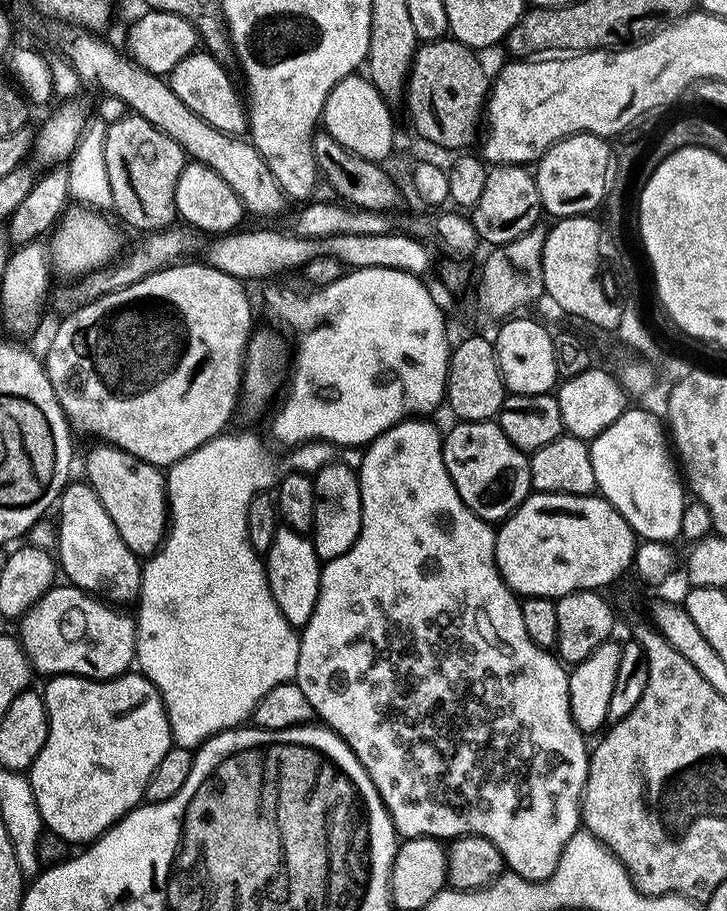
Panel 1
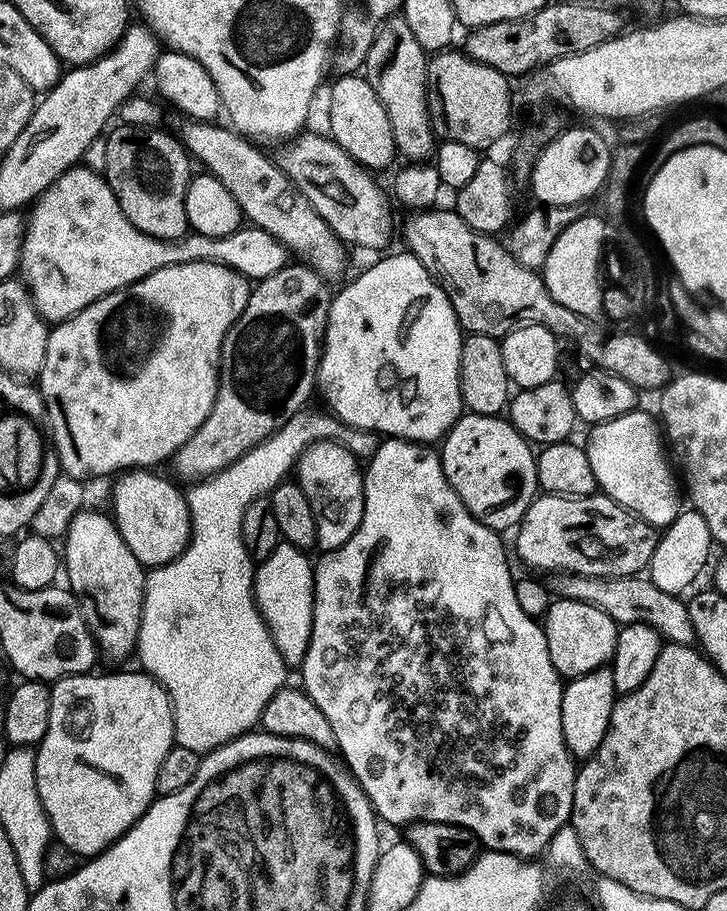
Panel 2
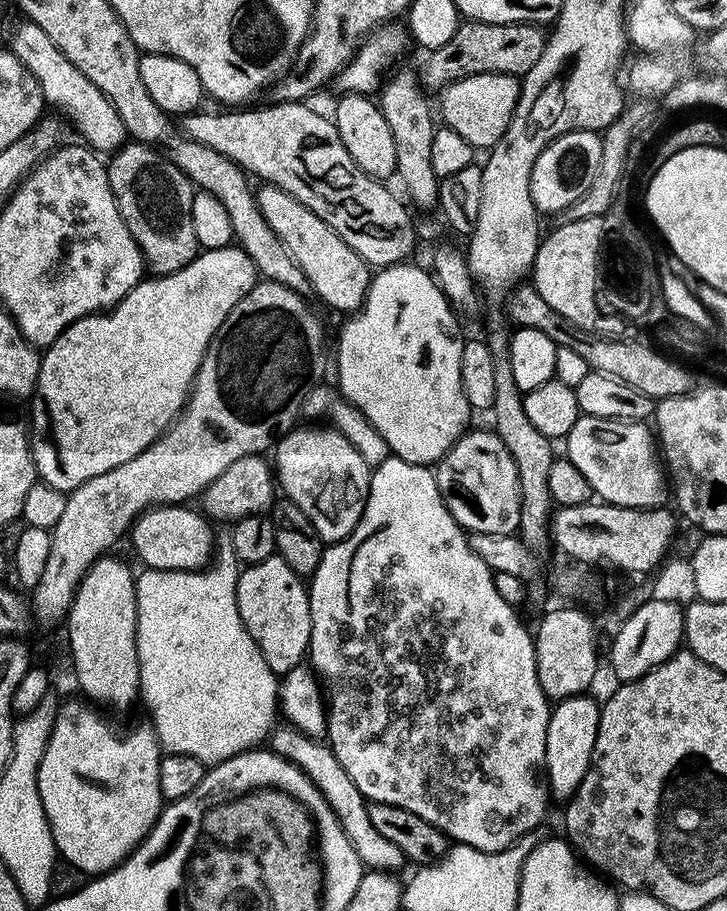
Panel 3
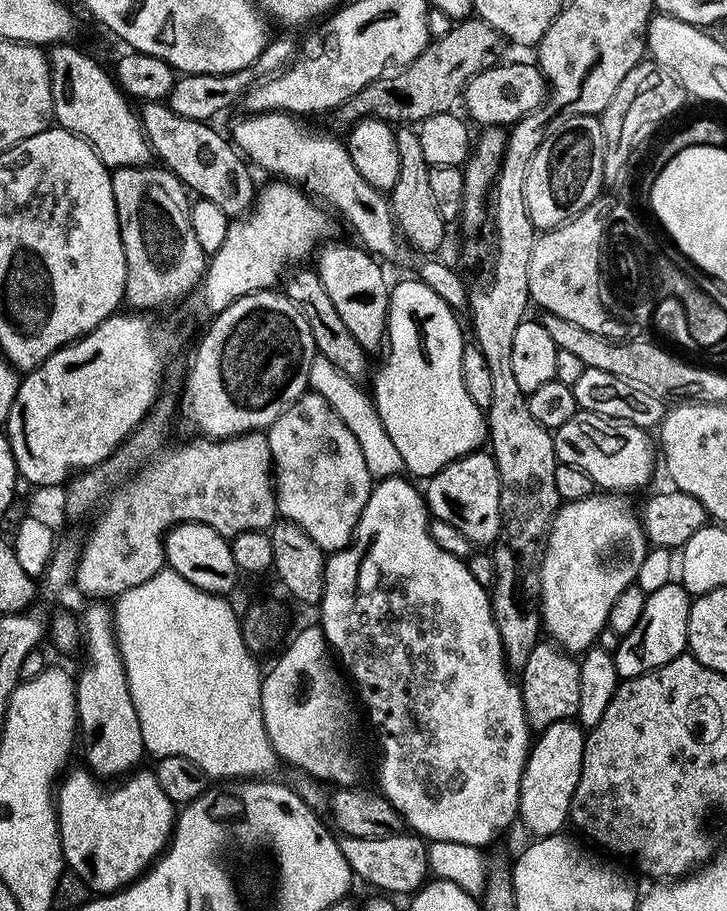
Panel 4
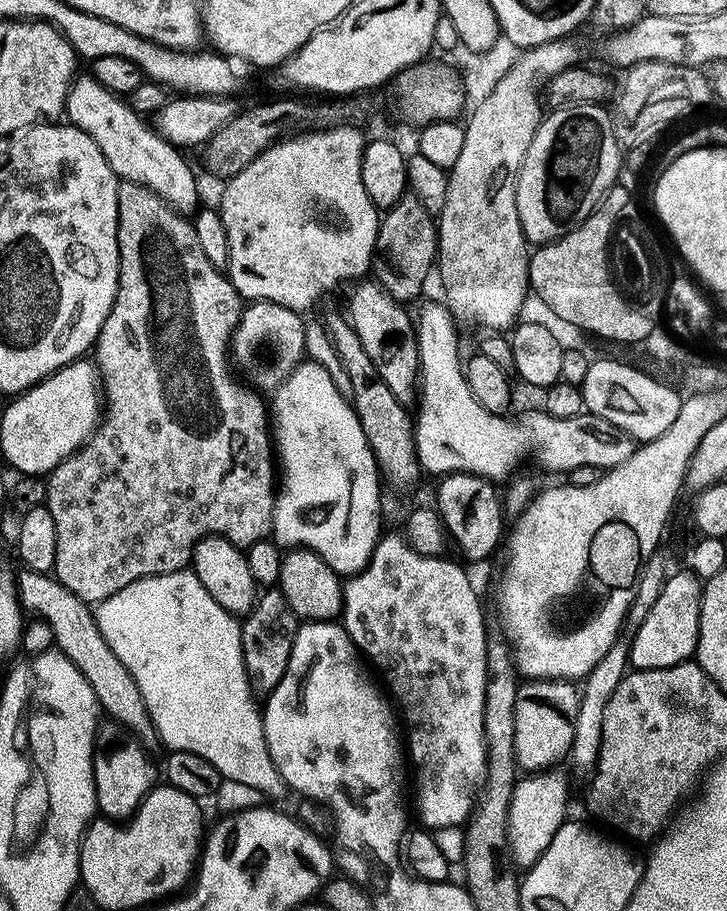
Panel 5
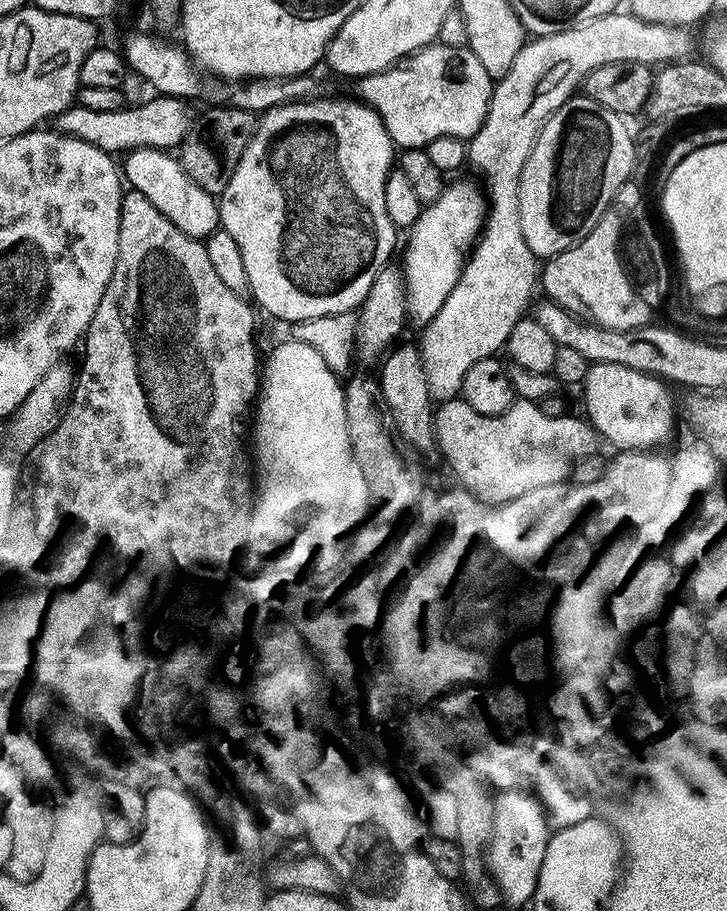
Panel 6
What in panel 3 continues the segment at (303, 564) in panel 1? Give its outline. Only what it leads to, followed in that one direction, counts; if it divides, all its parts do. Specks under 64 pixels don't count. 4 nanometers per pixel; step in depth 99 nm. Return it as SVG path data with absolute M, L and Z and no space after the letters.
M281 556L266 558L266 562L249 564L236 577L236 601L238 614L262 658L266 658L266 666L277 676L283 678L287 672L301 667L300 660L309 655L310 642L310 602L305 581Z

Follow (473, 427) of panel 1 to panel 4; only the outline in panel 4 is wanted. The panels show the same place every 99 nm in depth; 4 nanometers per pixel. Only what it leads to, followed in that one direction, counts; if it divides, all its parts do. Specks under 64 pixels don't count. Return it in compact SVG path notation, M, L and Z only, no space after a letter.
M484 450L471 452L469 456L458 458L427 477L426 484L428 511L435 519L460 530L474 546L495 544L502 526L502 486L494 457Z

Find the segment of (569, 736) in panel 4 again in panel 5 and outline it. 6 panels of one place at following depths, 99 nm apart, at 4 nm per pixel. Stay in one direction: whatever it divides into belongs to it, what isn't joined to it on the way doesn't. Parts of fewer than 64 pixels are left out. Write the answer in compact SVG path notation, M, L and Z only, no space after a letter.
M545 770L517 779L510 798L508 815L508 855L517 869L531 870L534 862L550 846L554 834L566 823L568 812L568 780L560 770Z

